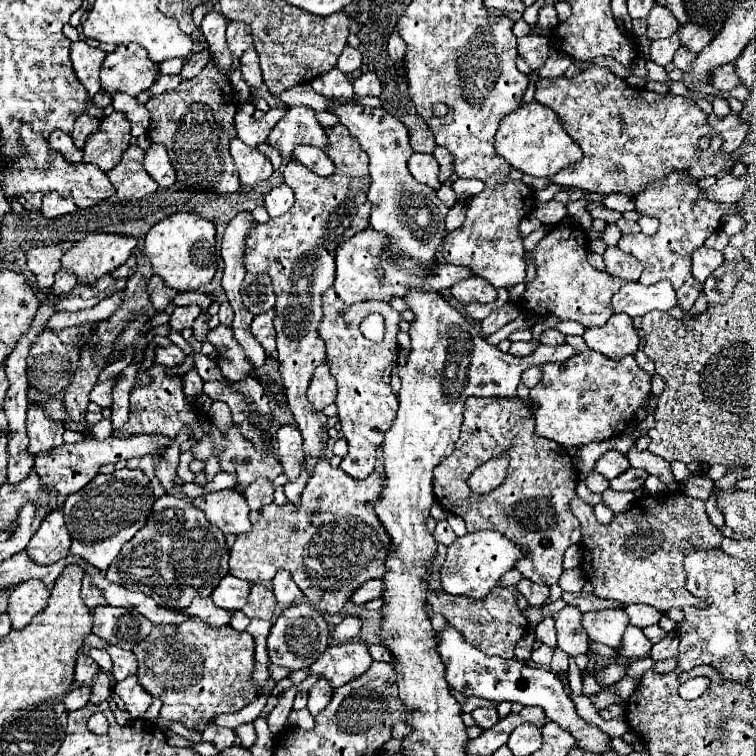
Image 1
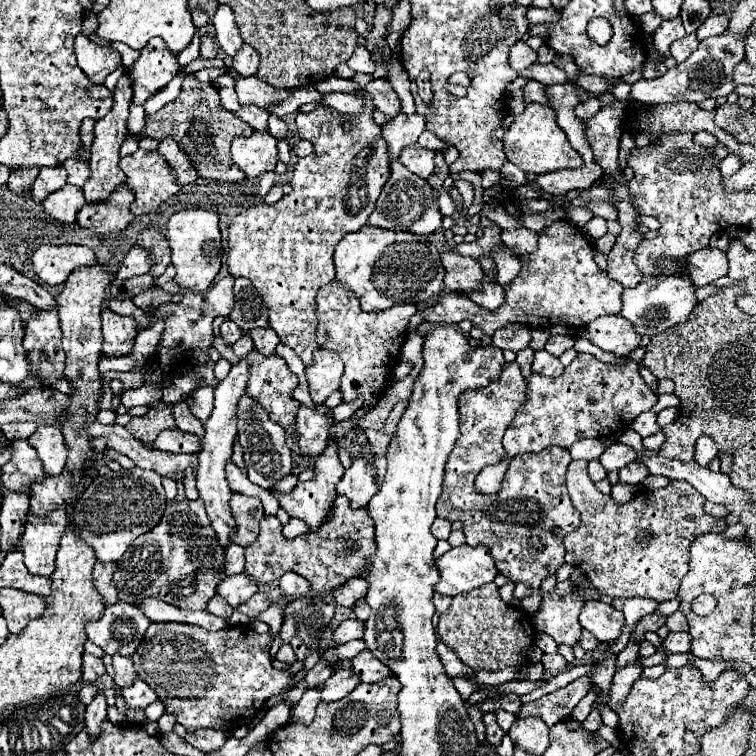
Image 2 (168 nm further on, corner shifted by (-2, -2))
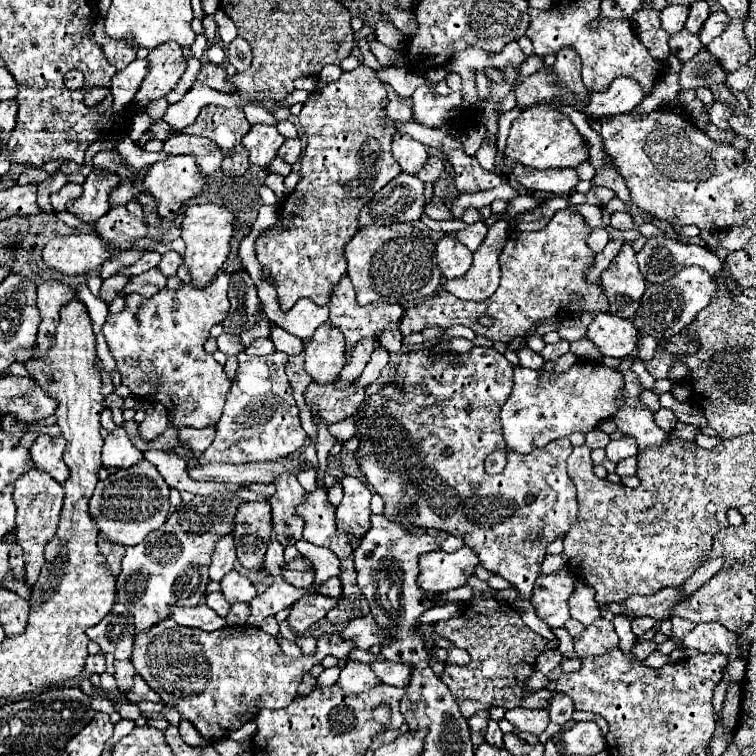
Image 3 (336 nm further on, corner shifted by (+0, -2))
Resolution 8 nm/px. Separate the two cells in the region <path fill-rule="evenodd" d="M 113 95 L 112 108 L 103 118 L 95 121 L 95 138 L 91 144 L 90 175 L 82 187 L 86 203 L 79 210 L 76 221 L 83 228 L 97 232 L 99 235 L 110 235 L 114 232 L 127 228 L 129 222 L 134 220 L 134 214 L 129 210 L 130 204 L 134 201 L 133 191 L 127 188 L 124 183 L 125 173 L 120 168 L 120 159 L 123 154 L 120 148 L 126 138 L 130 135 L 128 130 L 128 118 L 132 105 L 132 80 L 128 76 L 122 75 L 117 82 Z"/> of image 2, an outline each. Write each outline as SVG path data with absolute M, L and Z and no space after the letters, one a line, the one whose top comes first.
M122 75L117 82L113 95L112 108L108 109L108 113L103 118L95 121L95 138L91 144L90 175L82 187L83 195L86 203L100 203L106 201L112 192L117 188L123 187L126 177L125 173L120 168L120 159L123 154L120 153L120 148L126 138L130 135L128 130L128 118L130 115L130 107L132 105L132 80L128 76Z
M124 185L112 192L104 202L85 203L76 221L81 227L89 228L89 231L110 235L124 230L134 220L134 214L129 210L133 201L133 191Z

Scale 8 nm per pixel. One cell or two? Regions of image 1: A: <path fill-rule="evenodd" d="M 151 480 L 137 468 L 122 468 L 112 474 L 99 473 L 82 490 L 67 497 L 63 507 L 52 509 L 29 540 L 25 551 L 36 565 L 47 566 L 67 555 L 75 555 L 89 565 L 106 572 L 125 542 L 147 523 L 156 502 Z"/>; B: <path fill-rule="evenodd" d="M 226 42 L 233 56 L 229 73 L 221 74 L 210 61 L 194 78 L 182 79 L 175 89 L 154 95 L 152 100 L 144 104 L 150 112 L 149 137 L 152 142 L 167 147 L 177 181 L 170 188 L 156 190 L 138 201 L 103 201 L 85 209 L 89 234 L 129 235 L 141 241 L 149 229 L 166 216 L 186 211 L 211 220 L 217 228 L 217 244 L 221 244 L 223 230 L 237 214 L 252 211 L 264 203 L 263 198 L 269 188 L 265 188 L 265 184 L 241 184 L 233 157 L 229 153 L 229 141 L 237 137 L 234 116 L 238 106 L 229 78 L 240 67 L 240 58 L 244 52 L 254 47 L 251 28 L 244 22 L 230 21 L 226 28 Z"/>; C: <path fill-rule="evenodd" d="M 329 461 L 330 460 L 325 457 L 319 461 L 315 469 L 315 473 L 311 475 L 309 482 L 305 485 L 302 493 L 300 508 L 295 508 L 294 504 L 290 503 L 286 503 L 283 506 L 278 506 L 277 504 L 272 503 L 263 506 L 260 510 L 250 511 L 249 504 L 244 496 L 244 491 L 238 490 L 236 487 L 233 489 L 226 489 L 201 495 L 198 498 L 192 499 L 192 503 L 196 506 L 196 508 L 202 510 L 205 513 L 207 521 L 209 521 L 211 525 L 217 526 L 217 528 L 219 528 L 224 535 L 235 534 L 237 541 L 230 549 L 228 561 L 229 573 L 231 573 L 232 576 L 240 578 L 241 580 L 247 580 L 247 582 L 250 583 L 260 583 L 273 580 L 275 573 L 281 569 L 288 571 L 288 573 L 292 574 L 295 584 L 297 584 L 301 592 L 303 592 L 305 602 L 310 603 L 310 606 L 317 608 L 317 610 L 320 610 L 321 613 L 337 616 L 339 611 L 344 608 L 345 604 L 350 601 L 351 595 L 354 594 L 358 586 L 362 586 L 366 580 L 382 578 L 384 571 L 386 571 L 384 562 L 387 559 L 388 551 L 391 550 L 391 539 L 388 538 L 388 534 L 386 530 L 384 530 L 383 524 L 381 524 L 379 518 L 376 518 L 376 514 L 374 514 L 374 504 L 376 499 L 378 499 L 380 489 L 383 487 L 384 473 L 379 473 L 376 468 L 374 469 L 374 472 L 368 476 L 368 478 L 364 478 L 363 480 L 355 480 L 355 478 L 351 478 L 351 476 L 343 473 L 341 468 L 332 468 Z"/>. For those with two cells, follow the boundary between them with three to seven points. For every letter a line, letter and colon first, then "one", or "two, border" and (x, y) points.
A: two, border (61, 508), (65, 527), (70, 537), (70, 554)
B: one
C: two, border (250, 511), (249, 521), (251, 528), (236, 536)

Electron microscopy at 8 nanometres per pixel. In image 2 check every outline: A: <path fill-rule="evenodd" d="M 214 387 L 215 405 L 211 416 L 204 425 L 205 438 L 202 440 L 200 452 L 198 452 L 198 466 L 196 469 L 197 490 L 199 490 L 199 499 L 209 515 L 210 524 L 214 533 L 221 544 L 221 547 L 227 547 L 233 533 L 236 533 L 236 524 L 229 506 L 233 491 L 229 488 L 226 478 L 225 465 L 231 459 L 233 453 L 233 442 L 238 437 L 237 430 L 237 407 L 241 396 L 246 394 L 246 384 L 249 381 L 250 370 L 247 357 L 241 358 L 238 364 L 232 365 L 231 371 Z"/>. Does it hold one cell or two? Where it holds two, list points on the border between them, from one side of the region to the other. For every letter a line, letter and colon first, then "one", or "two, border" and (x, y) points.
A: one

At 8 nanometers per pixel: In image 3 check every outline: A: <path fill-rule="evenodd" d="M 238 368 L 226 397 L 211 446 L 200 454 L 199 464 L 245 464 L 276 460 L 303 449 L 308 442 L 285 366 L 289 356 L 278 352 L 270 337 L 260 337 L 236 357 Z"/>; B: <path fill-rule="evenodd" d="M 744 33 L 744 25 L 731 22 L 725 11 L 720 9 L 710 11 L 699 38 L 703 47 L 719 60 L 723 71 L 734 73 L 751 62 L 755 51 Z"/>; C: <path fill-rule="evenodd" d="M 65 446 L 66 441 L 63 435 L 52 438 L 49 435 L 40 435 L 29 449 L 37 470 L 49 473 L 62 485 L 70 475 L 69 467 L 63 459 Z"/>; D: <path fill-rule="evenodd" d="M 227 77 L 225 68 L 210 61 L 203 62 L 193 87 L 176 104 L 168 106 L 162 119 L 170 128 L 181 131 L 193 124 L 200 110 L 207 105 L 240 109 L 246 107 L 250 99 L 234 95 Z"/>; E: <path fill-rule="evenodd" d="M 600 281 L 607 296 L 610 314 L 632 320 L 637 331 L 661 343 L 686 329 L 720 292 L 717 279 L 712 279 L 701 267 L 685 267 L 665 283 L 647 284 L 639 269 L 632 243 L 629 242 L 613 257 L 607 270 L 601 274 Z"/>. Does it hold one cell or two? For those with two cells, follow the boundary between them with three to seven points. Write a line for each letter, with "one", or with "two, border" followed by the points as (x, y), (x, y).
A: two, border (275, 350), (266, 355), (259, 356), (244, 353)
B: two, border (730, 21), (718, 35), (705, 46)
C: one
D: two, border (195, 83), (202, 83), (223, 92), (230, 92)
E: two, border (647, 284), (639, 302), (632, 319)

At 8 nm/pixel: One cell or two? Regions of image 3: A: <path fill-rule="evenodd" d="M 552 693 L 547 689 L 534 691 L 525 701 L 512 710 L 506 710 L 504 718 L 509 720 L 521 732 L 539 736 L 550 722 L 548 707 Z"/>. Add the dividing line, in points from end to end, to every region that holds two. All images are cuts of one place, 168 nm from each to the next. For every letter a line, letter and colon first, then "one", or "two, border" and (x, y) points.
A: two, border (520, 705), (525, 708), (547, 709)

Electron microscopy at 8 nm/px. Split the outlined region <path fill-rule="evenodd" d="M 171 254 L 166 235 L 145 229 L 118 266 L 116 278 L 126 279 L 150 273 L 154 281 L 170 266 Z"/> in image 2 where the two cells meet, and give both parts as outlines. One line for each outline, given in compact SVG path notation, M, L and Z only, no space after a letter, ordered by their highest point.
M154 228L145 229L137 238L137 245L147 249L151 253L151 256L153 256L154 263L151 269L149 269L149 273L154 281L157 281L157 278L160 278L164 274L165 269L170 266L171 262L170 248L166 235L160 234Z
M133 245L121 264L119 264L118 270L116 271L116 278L126 279L141 274L148 274L153 263L154 258L147 249L139 245Z

